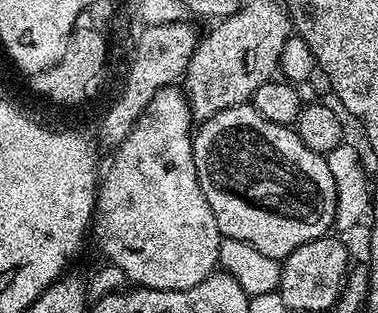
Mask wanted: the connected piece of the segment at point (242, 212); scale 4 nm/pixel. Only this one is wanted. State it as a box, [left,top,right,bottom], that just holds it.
[192,104,338,260]

